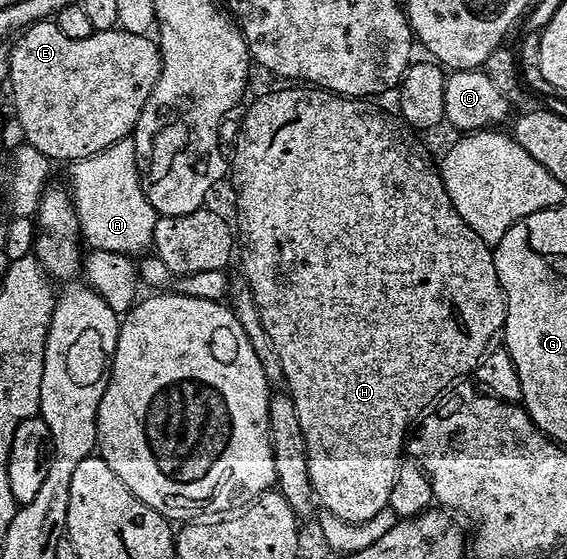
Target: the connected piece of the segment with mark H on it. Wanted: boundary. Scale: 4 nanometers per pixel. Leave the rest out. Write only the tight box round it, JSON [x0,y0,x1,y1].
[230,87,504,524]

